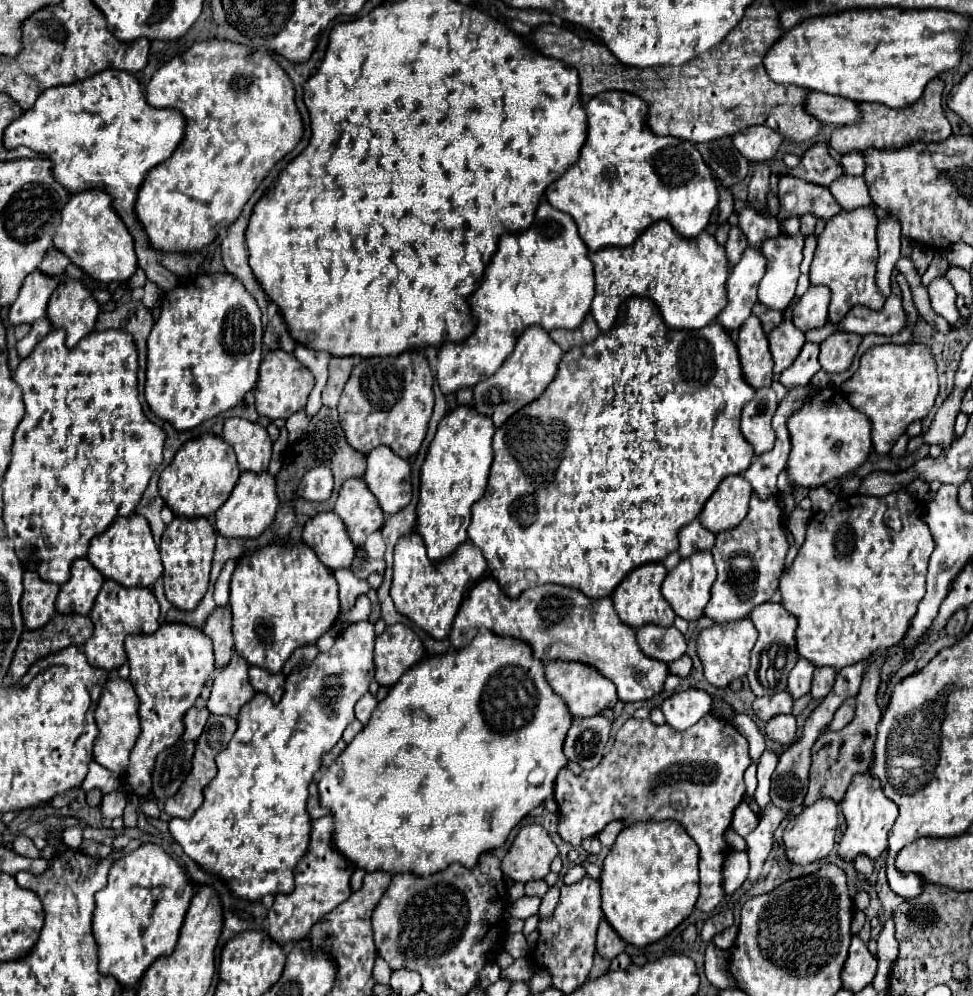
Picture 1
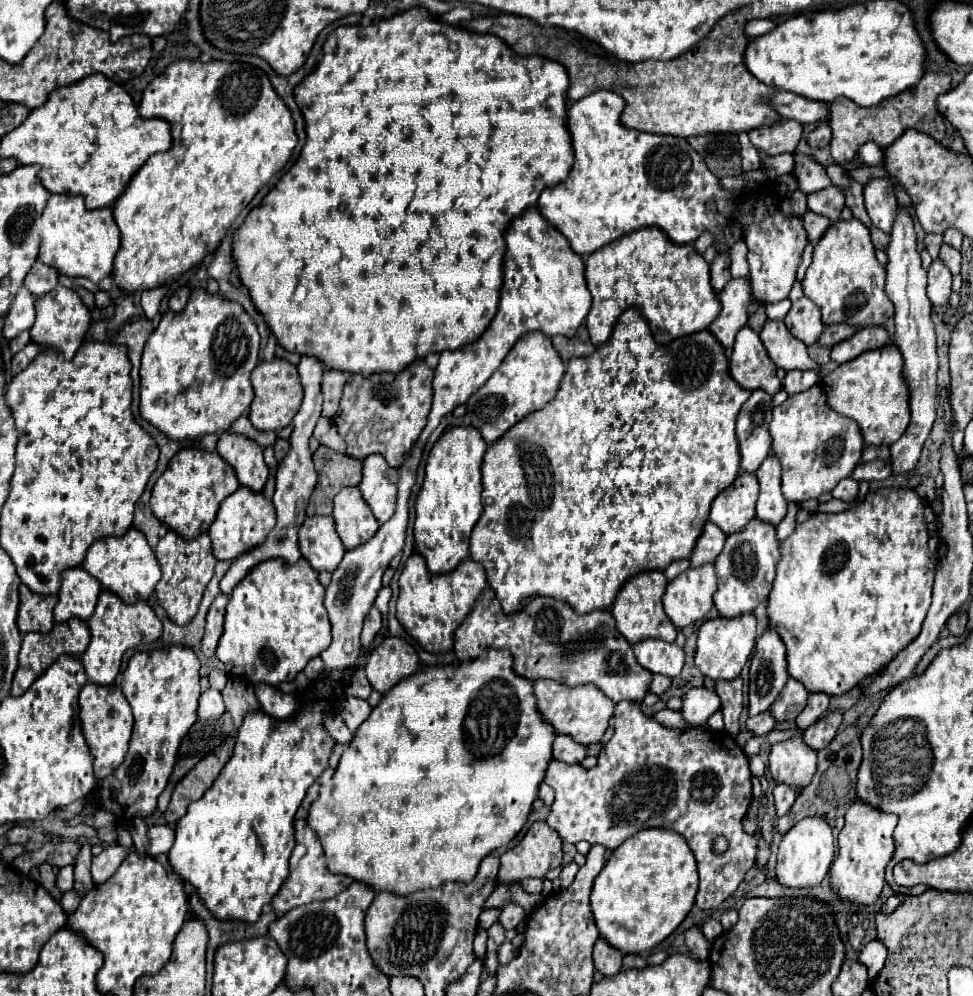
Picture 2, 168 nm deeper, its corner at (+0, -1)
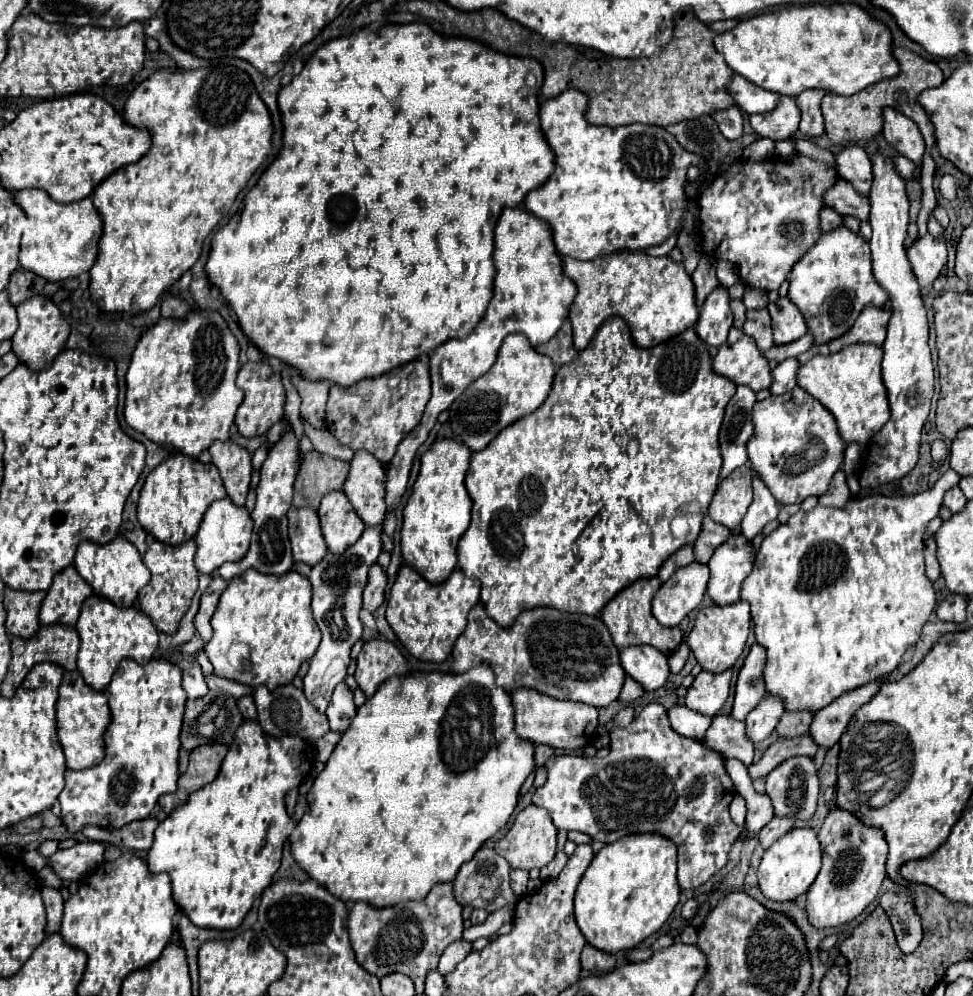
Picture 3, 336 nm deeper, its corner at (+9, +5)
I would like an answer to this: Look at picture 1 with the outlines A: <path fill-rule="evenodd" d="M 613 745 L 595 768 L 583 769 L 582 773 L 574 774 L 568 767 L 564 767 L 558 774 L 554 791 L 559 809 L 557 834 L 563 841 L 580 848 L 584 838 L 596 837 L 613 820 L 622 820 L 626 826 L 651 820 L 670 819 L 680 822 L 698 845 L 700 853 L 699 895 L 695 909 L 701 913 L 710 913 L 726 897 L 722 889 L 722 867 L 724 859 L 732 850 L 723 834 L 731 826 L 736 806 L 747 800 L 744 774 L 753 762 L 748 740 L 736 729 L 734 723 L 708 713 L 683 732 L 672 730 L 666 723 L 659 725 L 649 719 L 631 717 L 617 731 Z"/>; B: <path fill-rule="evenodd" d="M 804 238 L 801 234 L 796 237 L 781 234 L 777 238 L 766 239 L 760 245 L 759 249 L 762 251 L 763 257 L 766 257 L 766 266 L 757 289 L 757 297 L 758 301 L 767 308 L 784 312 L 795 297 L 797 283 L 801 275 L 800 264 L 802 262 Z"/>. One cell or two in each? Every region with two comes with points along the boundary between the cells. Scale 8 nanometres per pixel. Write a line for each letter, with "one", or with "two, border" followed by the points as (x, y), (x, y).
A: one
B: one

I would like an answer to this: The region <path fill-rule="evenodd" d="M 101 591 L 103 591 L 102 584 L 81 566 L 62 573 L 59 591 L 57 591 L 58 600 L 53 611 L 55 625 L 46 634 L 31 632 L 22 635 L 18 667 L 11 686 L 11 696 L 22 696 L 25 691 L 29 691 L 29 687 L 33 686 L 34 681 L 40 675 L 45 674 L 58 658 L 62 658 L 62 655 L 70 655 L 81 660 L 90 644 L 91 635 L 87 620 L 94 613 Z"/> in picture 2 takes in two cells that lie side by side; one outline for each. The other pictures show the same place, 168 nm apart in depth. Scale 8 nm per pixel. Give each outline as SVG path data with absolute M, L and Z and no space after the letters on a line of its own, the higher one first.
M81 566L64 571L53 611L54 622L72 618L87 622L94 613L101 591L102 584Z
M75 618L55 623L51 631L46 634L32 632L23 634L18 667L16 668L11 686L11 696L22 696L22 694L25 694L25 691L29 691L29 687L33 686L34 681L40 675L45 674L57 662L58 658L62 658L62 655L70 655L81 660L82 655L88 648L88 644L90 644L90 636L90 628L87 622Z

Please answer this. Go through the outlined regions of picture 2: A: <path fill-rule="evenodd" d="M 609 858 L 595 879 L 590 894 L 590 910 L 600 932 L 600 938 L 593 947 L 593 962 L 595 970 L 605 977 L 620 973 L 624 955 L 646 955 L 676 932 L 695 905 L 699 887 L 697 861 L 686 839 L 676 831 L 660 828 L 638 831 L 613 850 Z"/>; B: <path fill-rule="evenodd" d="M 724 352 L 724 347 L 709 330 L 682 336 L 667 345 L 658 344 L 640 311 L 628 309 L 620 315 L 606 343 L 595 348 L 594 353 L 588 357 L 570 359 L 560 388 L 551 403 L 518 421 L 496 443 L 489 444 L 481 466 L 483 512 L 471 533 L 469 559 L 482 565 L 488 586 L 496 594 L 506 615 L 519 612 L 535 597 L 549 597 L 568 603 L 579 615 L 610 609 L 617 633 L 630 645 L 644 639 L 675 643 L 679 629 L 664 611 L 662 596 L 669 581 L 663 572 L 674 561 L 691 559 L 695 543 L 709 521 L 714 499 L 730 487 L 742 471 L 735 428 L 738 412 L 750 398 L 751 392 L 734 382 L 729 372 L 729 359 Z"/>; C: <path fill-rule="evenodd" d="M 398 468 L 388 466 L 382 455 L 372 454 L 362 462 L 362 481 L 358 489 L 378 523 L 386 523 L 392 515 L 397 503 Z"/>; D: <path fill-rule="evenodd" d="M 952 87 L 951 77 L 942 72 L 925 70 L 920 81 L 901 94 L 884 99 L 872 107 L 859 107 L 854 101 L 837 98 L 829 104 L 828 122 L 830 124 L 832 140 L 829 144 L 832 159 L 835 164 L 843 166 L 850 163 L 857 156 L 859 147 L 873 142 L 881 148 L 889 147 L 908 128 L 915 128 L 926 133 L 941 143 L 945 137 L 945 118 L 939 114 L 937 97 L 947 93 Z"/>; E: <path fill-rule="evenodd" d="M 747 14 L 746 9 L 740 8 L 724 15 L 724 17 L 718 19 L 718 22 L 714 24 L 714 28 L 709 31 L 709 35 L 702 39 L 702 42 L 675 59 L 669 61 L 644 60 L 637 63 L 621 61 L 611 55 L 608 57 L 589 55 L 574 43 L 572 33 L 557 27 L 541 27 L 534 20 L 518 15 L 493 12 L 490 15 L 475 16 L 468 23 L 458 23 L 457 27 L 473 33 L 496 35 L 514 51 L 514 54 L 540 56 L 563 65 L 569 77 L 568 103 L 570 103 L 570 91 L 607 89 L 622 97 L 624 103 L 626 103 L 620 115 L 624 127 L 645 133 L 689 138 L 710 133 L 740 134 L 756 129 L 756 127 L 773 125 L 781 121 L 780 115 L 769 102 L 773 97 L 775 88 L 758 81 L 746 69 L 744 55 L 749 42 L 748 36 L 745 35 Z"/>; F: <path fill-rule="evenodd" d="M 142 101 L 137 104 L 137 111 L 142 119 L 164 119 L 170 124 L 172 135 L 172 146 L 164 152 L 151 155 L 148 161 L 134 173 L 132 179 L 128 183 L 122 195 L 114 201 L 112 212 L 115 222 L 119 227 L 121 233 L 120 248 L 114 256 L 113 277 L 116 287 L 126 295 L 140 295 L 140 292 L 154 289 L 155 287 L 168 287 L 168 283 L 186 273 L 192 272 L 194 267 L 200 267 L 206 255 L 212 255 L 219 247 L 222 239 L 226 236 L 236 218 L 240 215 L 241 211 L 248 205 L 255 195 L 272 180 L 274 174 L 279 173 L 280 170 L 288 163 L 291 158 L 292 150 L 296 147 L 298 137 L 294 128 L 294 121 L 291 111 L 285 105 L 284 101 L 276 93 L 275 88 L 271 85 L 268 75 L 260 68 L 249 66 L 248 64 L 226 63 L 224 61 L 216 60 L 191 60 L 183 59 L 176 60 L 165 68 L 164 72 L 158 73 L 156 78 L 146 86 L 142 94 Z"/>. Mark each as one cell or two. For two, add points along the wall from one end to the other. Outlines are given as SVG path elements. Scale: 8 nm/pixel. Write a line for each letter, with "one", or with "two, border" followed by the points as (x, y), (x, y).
A: two, border (600, 938), (603, 938), (623, 955)
B: two, border (663, 571), (650, 569), (638, 572), (632, 576), (617, 592), (610, 608)
C: one
D: one
E: one
F: one

